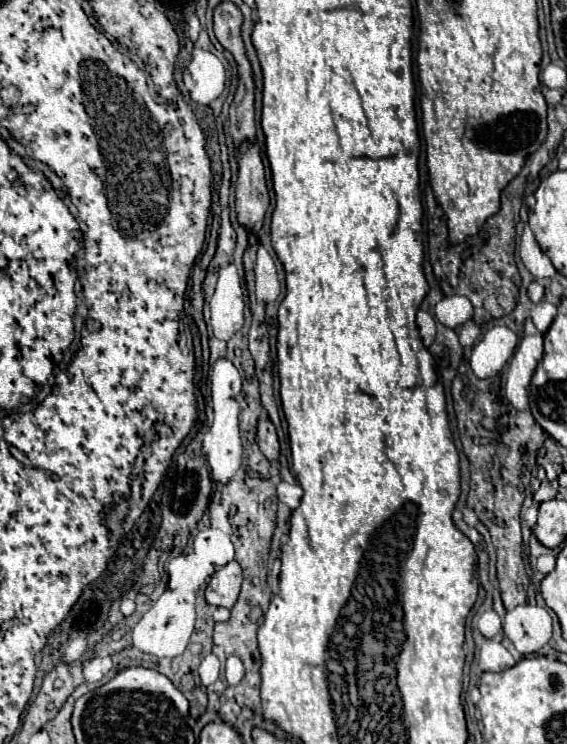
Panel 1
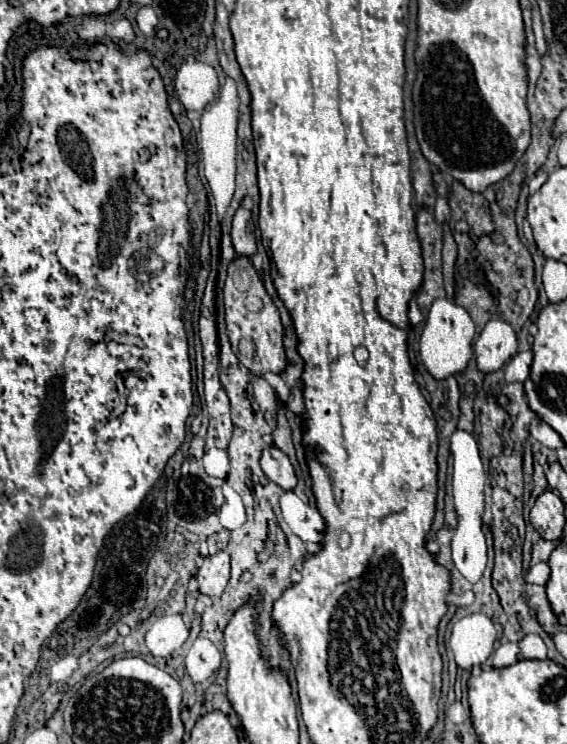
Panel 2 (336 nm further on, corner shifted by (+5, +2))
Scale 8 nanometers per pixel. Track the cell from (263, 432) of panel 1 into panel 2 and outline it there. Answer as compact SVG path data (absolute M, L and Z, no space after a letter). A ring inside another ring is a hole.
M267 447L261 455L261 469L269 477L269 481L277 483L285 491L293 491L297 485L295 469L289 461L289 457L279 451L277 447Z

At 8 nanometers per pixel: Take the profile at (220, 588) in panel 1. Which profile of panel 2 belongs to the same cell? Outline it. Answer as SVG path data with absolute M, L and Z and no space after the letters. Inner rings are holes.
M217 551L215 555L199 559L195 579L201 593L209 597L219 597L229 581L229 555L225 551Z

